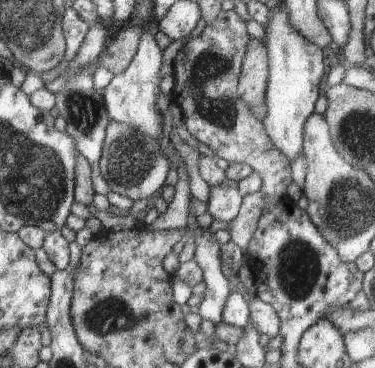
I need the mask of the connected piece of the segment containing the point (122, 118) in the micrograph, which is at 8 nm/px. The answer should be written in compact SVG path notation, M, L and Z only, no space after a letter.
M145 27L130 65L124 71L114 75L103 90L104 105L111 121L137 129L159 144L163 136L162 114L157 107L162 80L159 78L162 52L155 42L154 36Z

